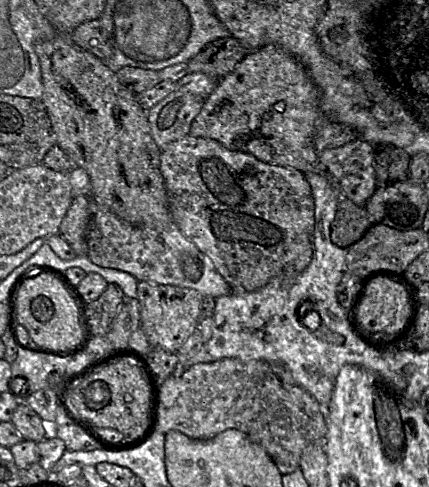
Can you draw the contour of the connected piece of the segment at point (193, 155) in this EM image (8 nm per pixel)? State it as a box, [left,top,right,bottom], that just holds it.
[160,134,315,291]

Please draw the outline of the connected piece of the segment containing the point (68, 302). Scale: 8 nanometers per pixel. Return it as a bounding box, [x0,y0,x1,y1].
[17,274,81,349]

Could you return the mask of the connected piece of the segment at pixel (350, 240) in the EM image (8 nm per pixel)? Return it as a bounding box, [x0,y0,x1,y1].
[330,192,372,249]

